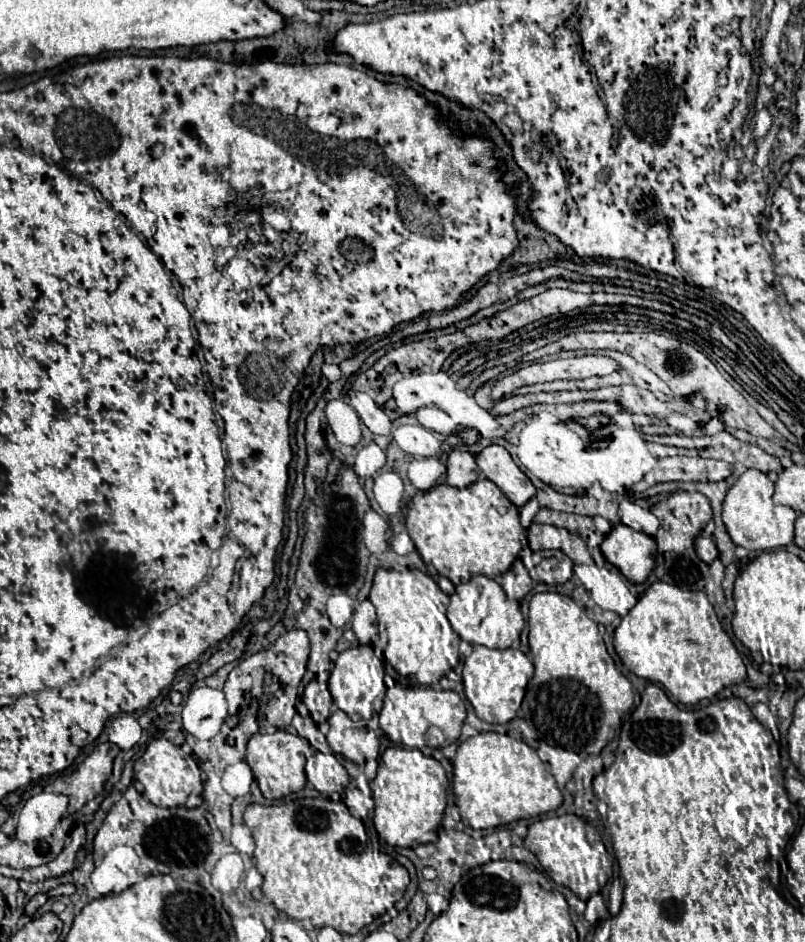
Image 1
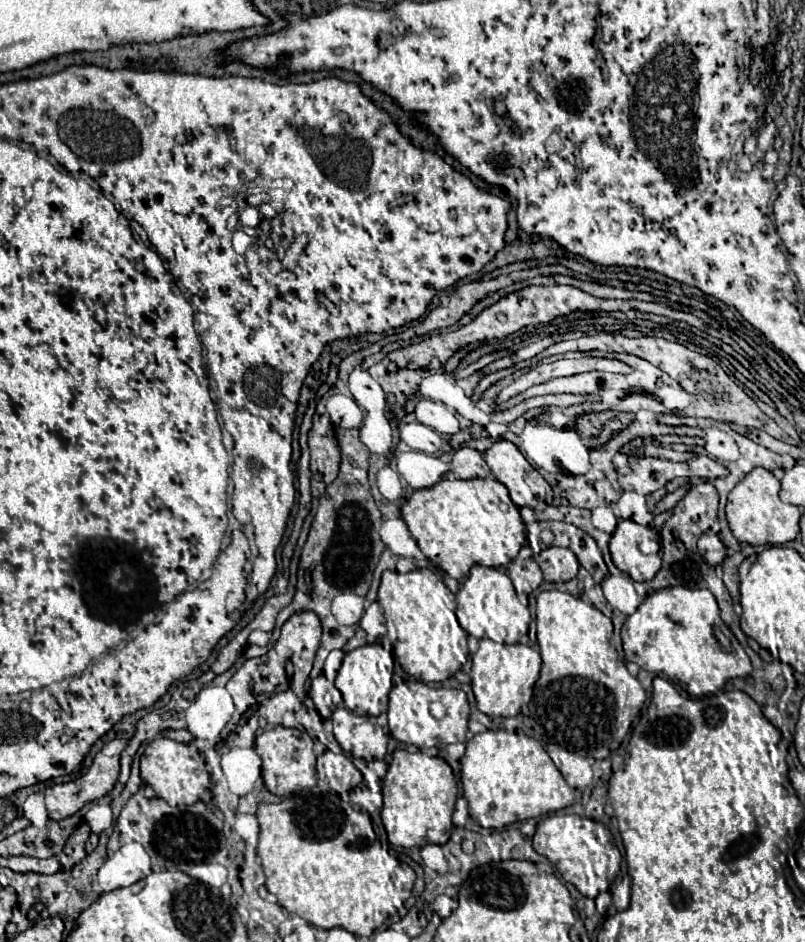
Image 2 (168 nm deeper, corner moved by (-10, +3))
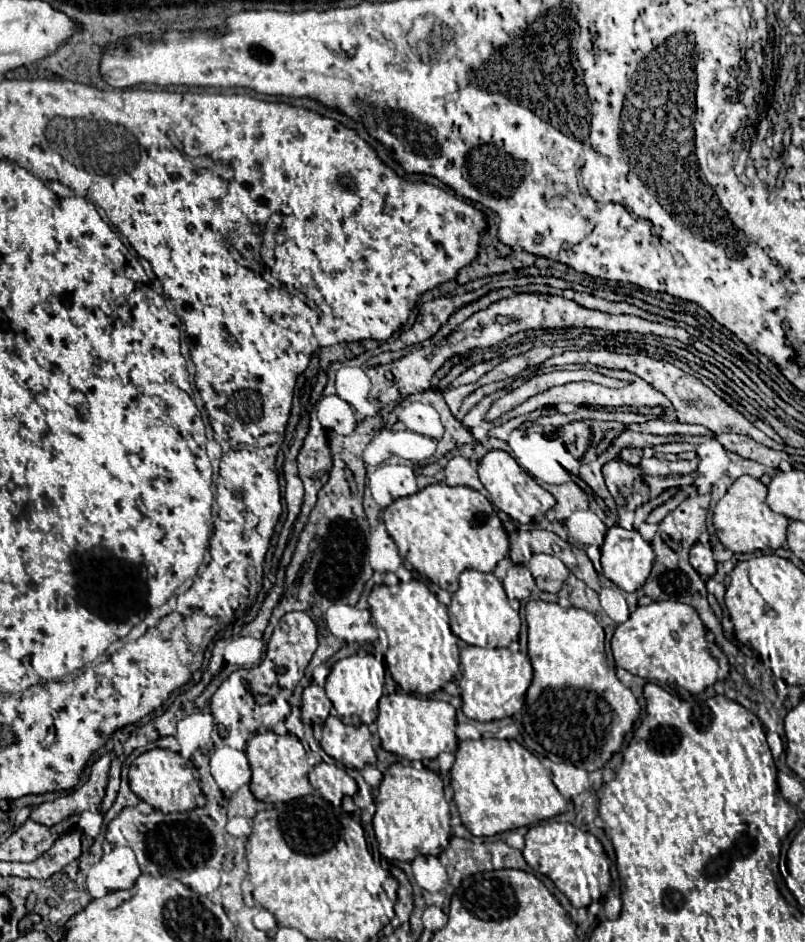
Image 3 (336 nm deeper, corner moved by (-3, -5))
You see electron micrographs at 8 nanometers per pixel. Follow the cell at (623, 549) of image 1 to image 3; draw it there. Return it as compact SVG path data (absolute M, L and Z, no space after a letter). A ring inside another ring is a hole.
M613 526L605 534L605 542L601 546L601 566L603 566L603 576L609 578L615 586L619 586L625 592L635 592L645 584L649 578L651 566L653 566L653 548L649 542L641 538L637 530L625 530L621 526Z

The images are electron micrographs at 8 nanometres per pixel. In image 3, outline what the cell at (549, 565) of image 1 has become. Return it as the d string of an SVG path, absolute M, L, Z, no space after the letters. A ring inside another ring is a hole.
M533 554L529 560L529 570L543 592L559 592L569 578L569 568L551 554Z

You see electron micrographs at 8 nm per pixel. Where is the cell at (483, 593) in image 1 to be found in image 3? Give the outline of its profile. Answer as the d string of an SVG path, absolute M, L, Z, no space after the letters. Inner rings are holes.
M465 570L459 576L459 590L451 596L448 606L449 626L457 638L465 644L485 646L485 648L507 648L519 638L521 618L509 606L503 584L495 574L483 574L477 570Z

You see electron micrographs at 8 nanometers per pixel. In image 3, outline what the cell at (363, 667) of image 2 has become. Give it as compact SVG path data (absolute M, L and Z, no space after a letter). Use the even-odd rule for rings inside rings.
M353 654L333 664L331 674L327 676L327 696L333 702L333 708L341 722L345 724L373 724L377 718L377 702L383 694L383 676L385 668L375 660L373 654Z

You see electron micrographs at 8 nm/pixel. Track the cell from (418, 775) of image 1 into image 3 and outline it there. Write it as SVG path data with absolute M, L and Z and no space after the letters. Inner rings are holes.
M391 764L383 776L375 796L377 812L373 816L373 830L377 836L379 852L389 860L411 862L421 854L439 856L451 836L449 802L444 795L443 780L429 768L413 768Z

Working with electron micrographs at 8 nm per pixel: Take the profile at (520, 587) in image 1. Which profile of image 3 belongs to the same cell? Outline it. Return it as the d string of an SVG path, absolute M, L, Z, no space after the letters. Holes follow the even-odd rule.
M523 564L511 566L507 570L507 576L503 578L503 588L505 588L509 600L513 600L513 598L517 598L517 600L529 598L533 586L535 586L535 580L533 580L529 568L523 566Z

